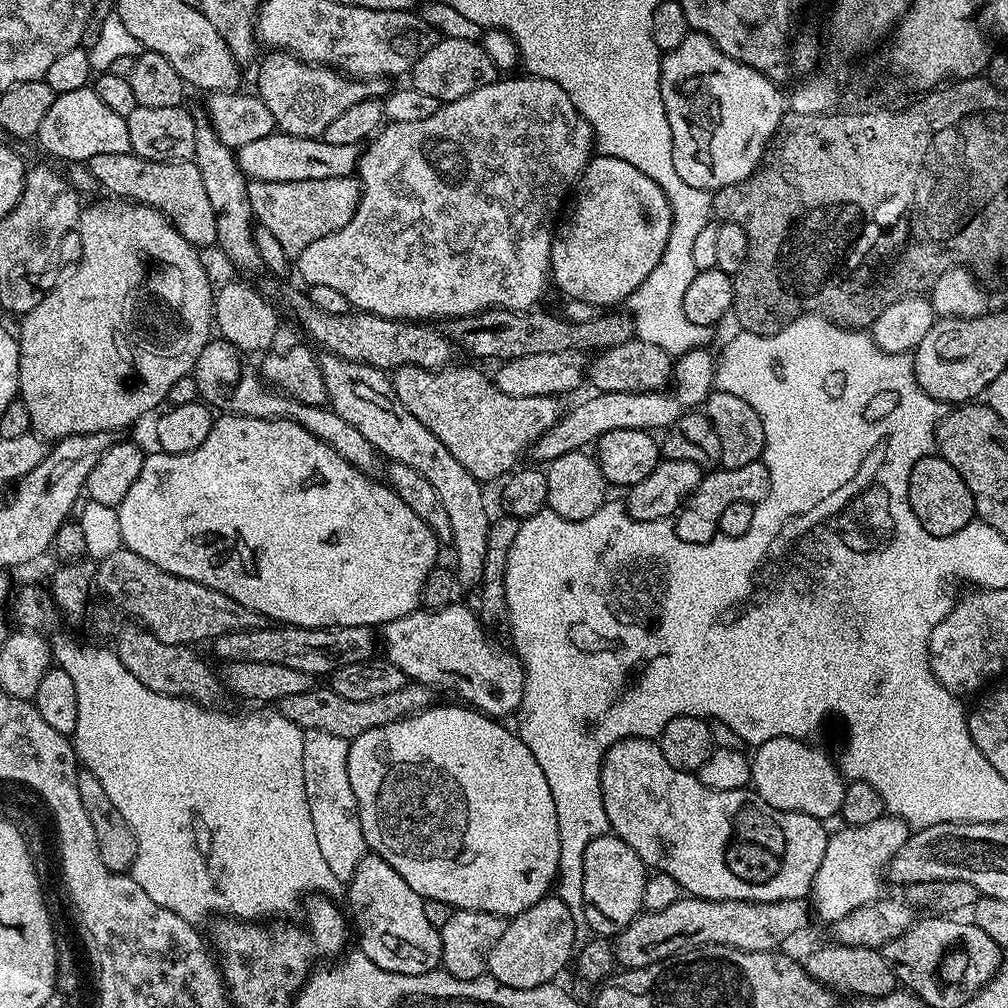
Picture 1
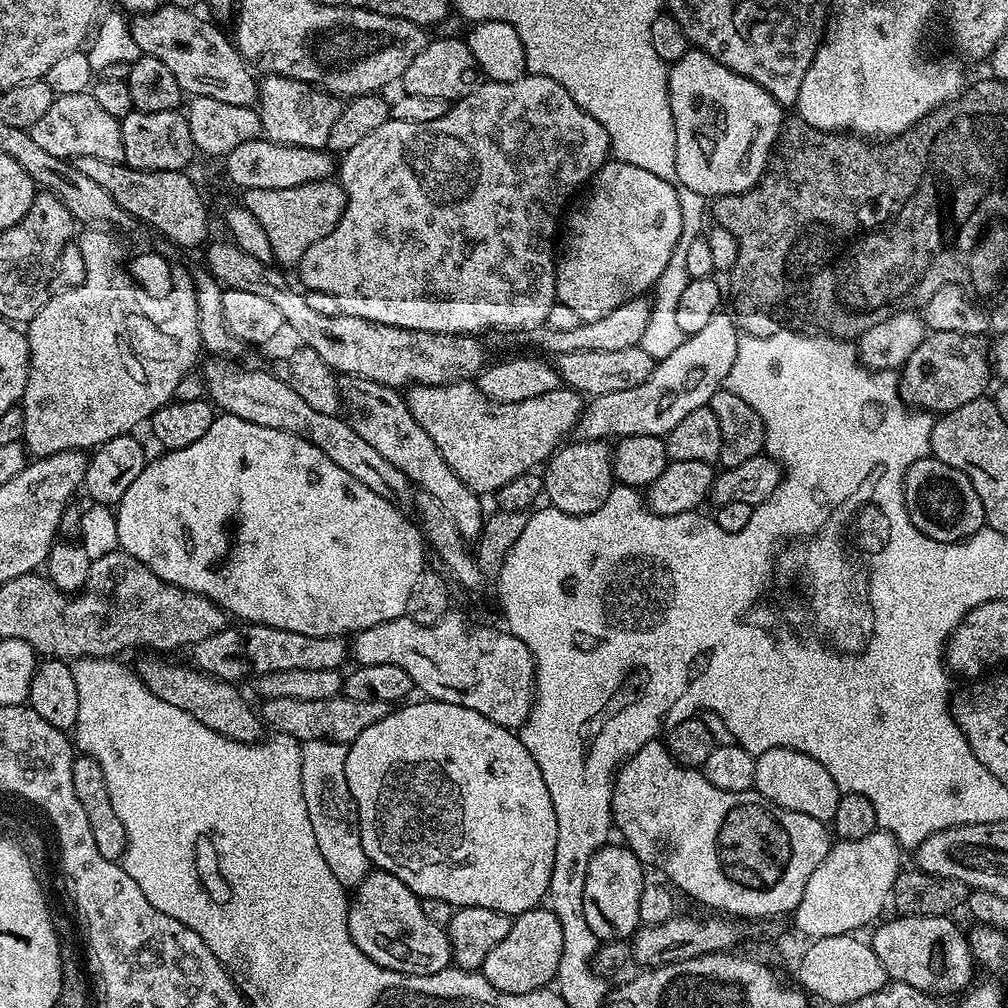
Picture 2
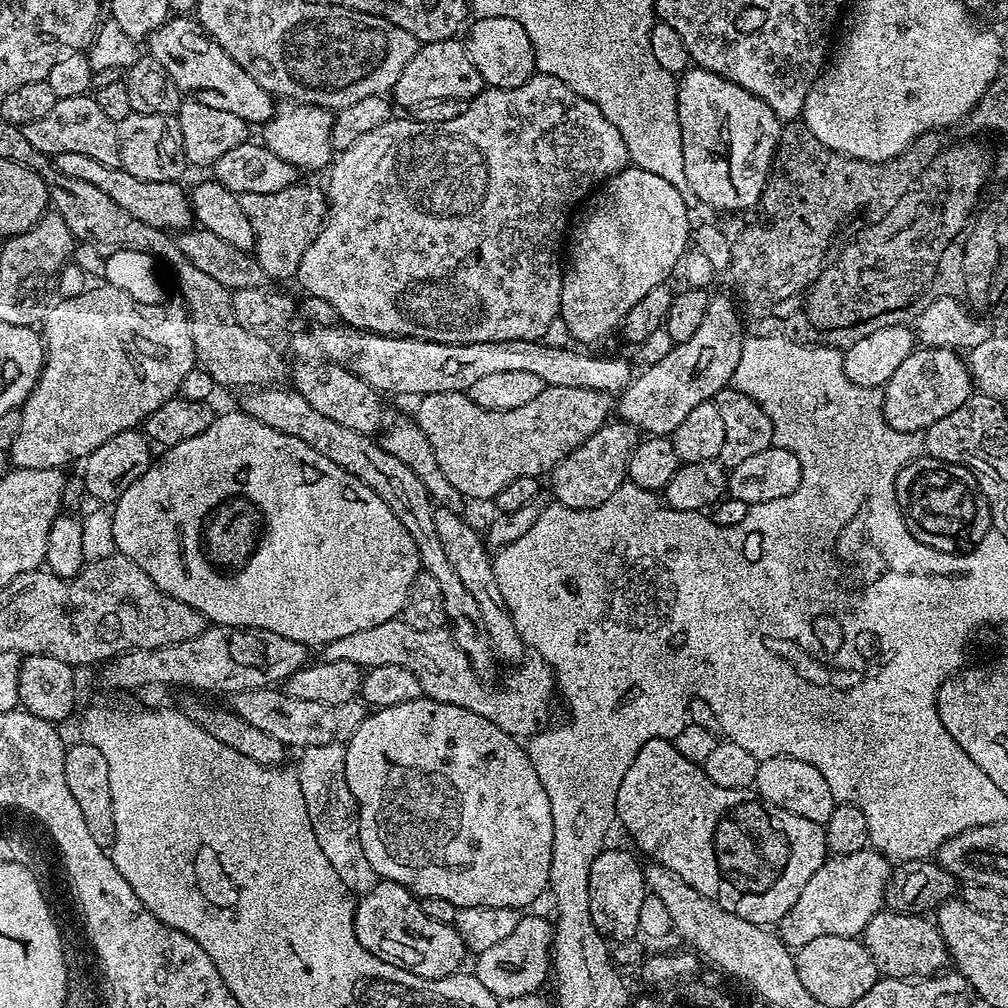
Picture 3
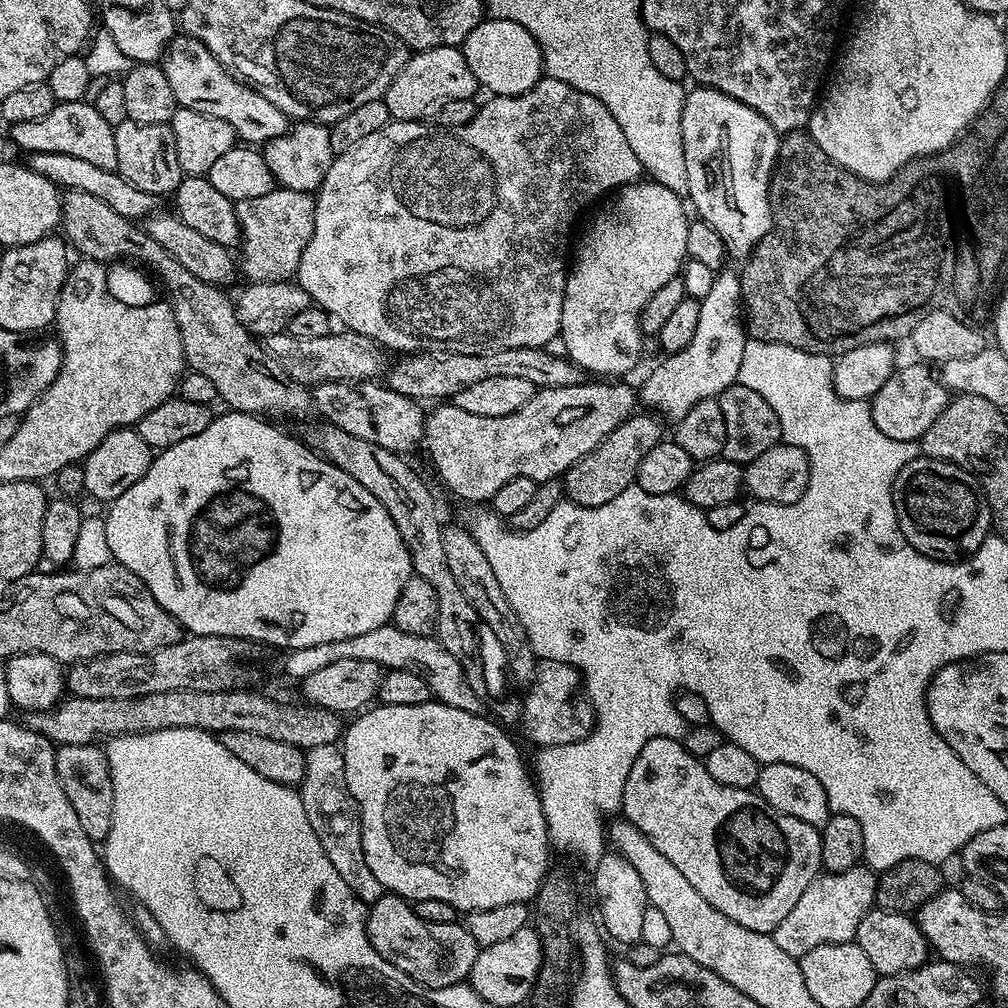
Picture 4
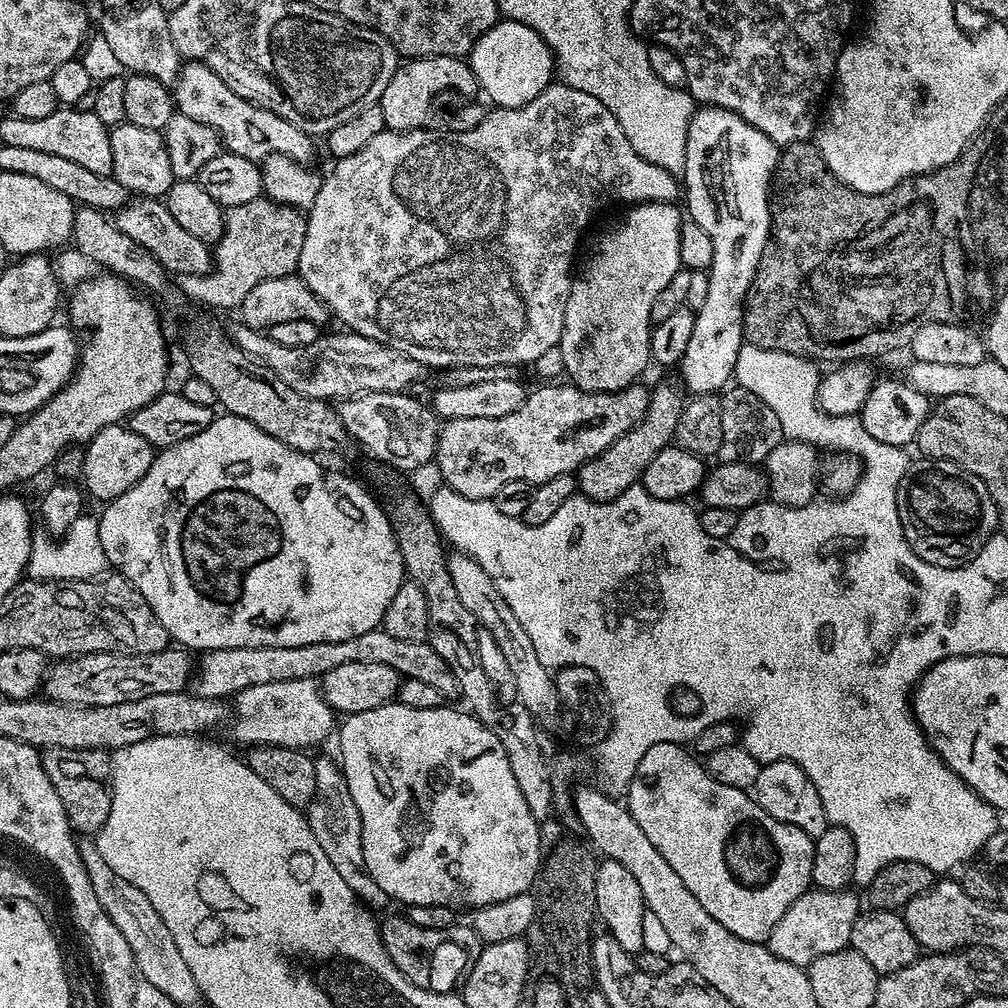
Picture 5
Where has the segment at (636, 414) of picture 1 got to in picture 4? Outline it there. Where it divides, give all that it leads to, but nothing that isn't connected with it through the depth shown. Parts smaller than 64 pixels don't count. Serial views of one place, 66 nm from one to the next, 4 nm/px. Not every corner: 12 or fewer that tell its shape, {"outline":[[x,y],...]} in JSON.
{"outline":[[717,275],[694,342],[639,385],[665,421],[739,381],[740,277]]}

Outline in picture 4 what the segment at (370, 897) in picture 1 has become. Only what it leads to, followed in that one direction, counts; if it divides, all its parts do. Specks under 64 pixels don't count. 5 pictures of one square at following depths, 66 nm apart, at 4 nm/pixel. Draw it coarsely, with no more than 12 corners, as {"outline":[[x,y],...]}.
{"outline":[[379,896],[366,931],[379,956],[426,988],[472,975],[478,945],[460,922],[422,922]]}

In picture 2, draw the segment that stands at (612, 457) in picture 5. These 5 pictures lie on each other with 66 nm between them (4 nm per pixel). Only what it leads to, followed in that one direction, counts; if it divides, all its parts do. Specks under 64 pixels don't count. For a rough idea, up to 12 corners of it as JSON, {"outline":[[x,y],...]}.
{"outline":[[573,439],[542,468],[543,495],[566,514],[610,498],[610,448]]}

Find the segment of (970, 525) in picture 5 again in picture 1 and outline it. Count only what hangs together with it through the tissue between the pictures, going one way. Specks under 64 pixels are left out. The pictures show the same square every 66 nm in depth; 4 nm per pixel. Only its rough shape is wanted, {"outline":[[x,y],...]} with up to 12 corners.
{"outline":[[939,454],[910,470],[916,523],[941,538],[976,516],[970,486]]}

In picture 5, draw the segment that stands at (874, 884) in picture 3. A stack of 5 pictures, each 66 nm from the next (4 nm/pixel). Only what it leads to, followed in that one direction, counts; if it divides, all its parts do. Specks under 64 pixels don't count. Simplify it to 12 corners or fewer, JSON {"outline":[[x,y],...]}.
{"outline":[[852,890],[803,892],[768,935],[774,955],[807,969],[852,943]]}

